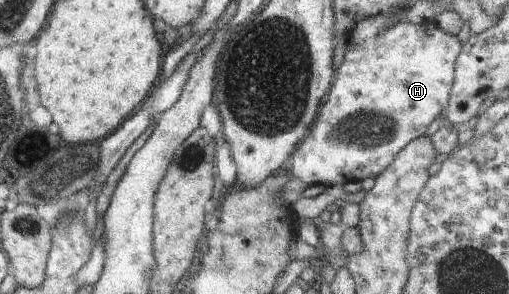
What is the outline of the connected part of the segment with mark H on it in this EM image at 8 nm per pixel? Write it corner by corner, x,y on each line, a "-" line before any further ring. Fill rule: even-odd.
423,21
418,25
414,23
397,24
395,28
389,28
383,36
378,39
378,42
374,46
373,50
363,50
361,46
358,46
359,50
353,50
349,54
345,53
345,60
337,74
334,75
334,79
326,94
323,103
320,105
318,113
316,114
316,121
313,123
309,136
301,141
301,146
298,146
291,155
291,176
297,179
301,179
306,186
315,184
325,184
327,187
334,187
337,185
343,185
350,181
361,181
365,178
375,178
378,174
381,174
382,170
385,170
392,162
393,159
411,142
416,138
423,137
427,127
437,118
442,116
447,106
450,90
454,81
454,66
457,60
457,56
461,54
462,45
459,43
459,39
455,35
450,35
444,32
436,22

